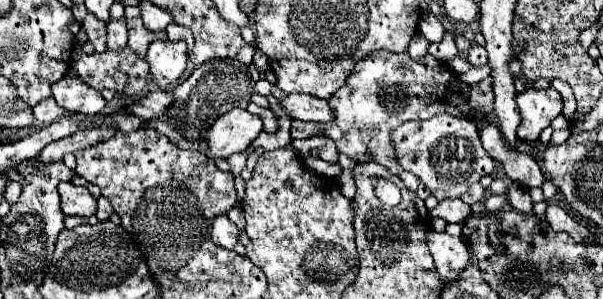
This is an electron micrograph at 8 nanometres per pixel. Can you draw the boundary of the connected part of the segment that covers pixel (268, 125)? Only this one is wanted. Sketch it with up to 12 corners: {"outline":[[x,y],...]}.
{"outline":[[250,101],[247,111],[257,113],[263,121],[263,131],[275,133],[277,118],[270,108]]}

